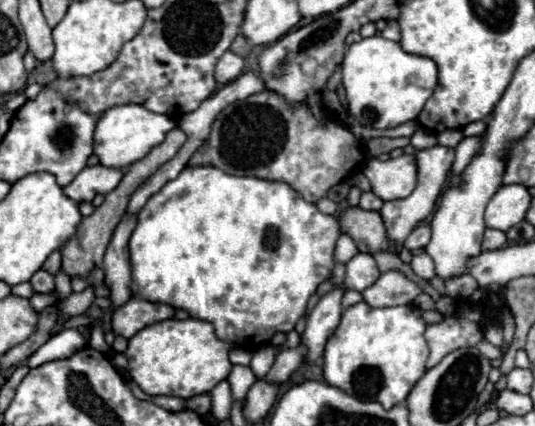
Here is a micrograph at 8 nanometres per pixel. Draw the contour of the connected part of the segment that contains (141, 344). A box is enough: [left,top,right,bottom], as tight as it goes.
[128,318,232,398]

